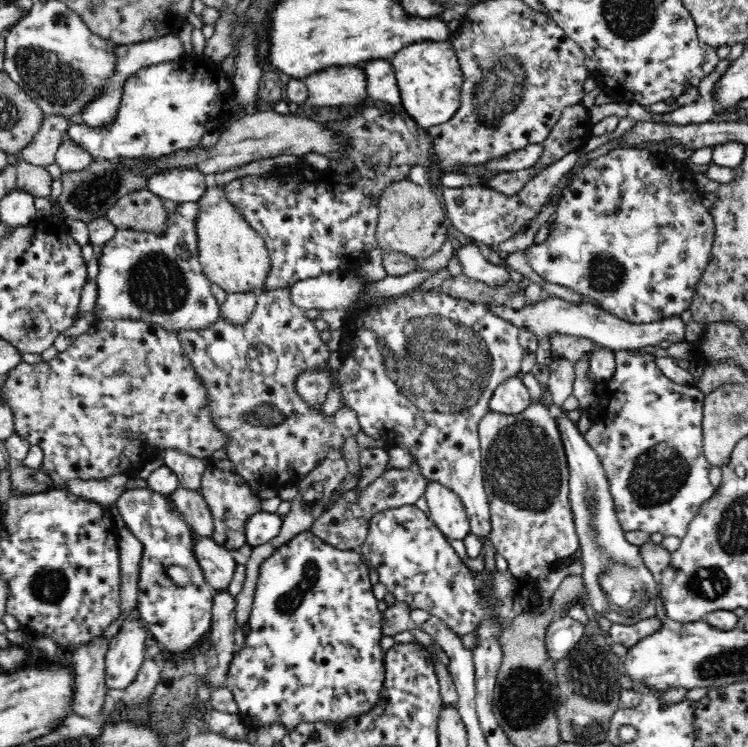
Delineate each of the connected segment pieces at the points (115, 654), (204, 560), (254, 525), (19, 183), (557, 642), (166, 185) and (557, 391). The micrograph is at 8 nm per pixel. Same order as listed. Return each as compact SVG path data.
M132 611L127 616L126 623L111 638L105 656L105 684L108 689L126 690L128 685L136 680L138 669L146 658L147 628L137 611Z
M200 535L195 536L193 549L206 582L216 589L216 592L228 590L237 565L230 551L212 537Z
M259 512L253 514L245 522L245 535L247 544L252 547L259 547L272 540L281 529L282 518L277 512Z
M20 160L15 169L16 189L24 189L35 198L50 196L53 180L46 167Z
M564 614L545 625L545 645L547 653L554 661L566 656L584 636L585 625Z
M178 167L150 176L144 189L153 192L160 199L180 204L198 201L206 194L210 184L209 176L198 171L196 167Z
M558 358L549 364L548 388L552 394L553 408L564 411L562 404L572 394L574 365L567 359Z

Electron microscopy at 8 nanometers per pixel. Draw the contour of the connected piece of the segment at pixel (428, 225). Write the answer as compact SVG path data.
M411 180L389 184L378 197L378 246L384 252L400 252L423 260L434 255L452 233L446 222L446 211L431 188L423 188Z

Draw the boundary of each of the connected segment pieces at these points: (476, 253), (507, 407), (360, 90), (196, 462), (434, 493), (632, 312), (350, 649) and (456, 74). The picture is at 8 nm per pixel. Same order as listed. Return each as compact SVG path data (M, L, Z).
M460 240L455 254L464 269L463 274L468 278L480 281L488 287L502 287L511 282L513 274L504 264L491 264L480 245L470 240Z
M522 373L514 374L496 387L489 400L492 412L516 415L530 406L532 398L522 382Z
M351 65L329 66L303 79L308 96L293 112L310 119L310 116L326 106L354 106L362 104L368 93L364 69Z
M166 450L163 452L160 462L170 466L177 474L179 485L184 489L201 489L202 474L206 468L206 460L194 458L181 450Z
M428 481L425 497L431 520L446 538L464 540L471 532L467 512L461 498L438 482Z
M616 147L596 159L588 161L579 173L571 180L570 184L561 192L560 204L545 231L547 238L542 244L530 246L526 249L526 257L532 269L542 279L545 278L552 284L557 284L574 292L578 292L590 300L594 300L597 306L610 314L632 324L650 324L658 322L670 316L680 316L682 312L690 310L690 304L696 292L698 282L711 262L712 250L715 238L715 223L709 209L702 204L702 196L705 194L696 182L692 169L683 161L676 161L664 150L652 152L644 147Z
M311 530L296 534L279 546L262 561L258 570L258 580L254 592L253 605L248 618L248 628L250 632L246 635L245 646L233 654L233 660L229 664L227 672L227 688L232 692L234 701L239 709L239 716L246 724L249 731L256 731L273 723L283 723L288 731L294 730L298 724L312 724L312 722L330 722L334 726L342 724L344 720L364 716L368 714L379 700L382 698L382 685L385 680L385 653L380 647L380 639L383 637L381 629L382 611L376 606L377 599L372 593L370 583L370 572L366 563L360 557L360 553L355 549L342 550L330 546L321 538L318 538Z
M450 39L442 42L421 40L396 51L390 59L398 90L402 99L403 113L414 119L422 128L436 127L448 122L461 105L462 69Z

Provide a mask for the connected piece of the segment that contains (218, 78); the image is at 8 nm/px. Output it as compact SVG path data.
M186 54L176 60L164 60L160 64L146 66L129 76L123 84L118 114L116 120L112 120L112 124L96 128L72 122L65 130L64 137L73 140L96 159L135 159L141 164L148 164L174 152L199 146L201 138L206 133L224 130L224 123L233 110L232 102L233 81L228 71L205 54Z

